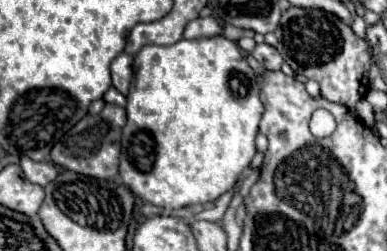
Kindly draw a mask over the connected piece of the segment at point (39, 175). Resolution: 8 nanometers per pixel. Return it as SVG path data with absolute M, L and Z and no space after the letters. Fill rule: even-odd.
M27 156L21 158L21 168L27 180L33 180L33 184L49 184L49 180L53 180L53 176L57 176L57 168L53 162L35 162L29 160Z

